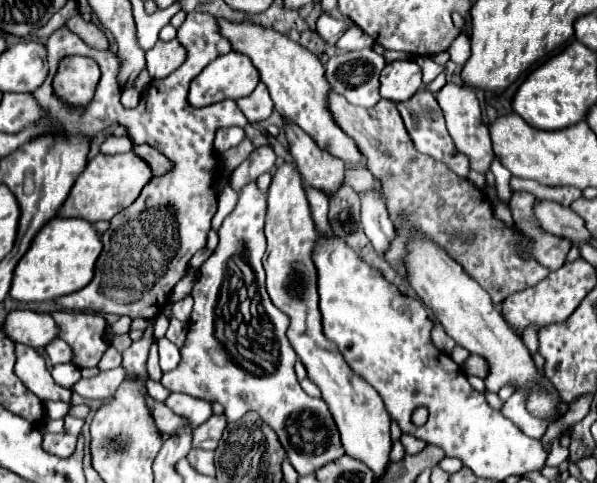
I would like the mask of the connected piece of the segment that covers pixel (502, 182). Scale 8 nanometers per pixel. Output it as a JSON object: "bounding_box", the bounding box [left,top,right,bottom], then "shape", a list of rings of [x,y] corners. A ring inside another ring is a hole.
{"bounding_box":[490,154,512,200],"shape":[[[494,154],[494,158],[492,158],[490,170],[492,170],[494,176],[496,176],[496,190],[498,190],[498,196],[500,196],[502,200],[510,200],[510,196],[512,196],[512,192],[510,192],[510,178],[512,178],[512,174],[500,164],[500,160],[498,160],[496,154]]]}

